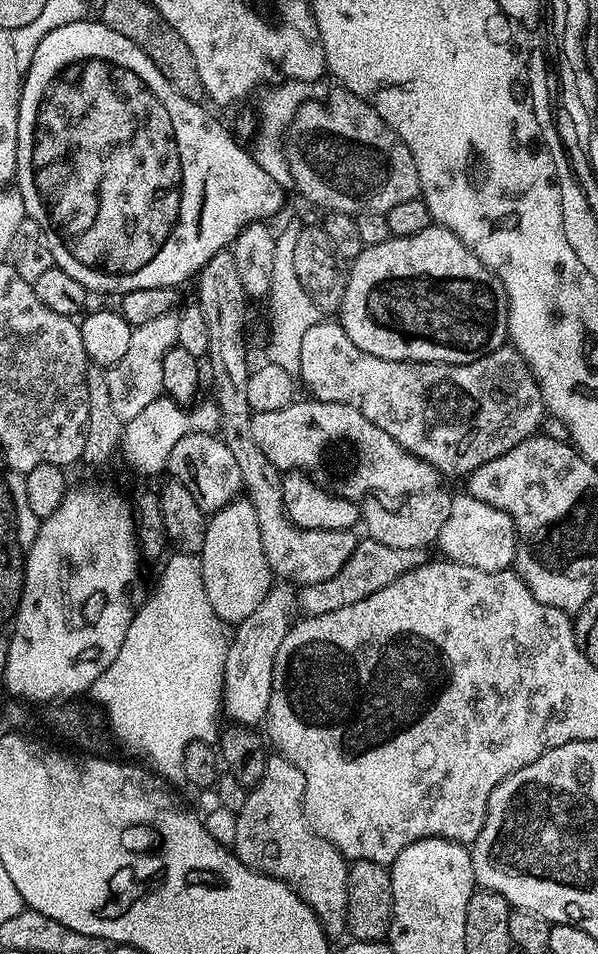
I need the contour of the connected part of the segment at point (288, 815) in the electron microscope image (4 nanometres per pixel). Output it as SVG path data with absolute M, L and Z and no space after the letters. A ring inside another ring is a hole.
M272 754L265 759L264 773L256 783L256 787L245 795L242 810L236 813L236 839L234 855L247 868L260 872L264 876L272 876L280 880L304 903L316 916L317 923L325 936L335 938L344 936L346 932L346 898L348 897L349 861L340 855L340 851L327 844L322 837L312 833L304 814L304 779L302 770L298 770L279 754Z

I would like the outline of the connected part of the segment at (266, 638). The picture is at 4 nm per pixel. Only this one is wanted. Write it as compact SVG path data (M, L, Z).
M273 586L262 605L235 627L227 650L223 674L222 712L236 722L252 722L267 715L273 680L273 660L290 627L288 614L294 610L294 592L288 586Z

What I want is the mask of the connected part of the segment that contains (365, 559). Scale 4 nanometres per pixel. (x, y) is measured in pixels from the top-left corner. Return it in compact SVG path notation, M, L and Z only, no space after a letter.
M364 538L356 545L348 560L332 578L317 584L305 584L298 592L298 608L304 616L321 616L334 610L342 610L342 606L350 606L354 602L362 602L370 594L382 590L390 581L395 580L401 571L401 553L395 548L384 548L382 542Z

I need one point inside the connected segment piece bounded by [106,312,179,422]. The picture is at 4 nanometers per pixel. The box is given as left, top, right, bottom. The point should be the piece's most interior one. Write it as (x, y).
(135, 380)

